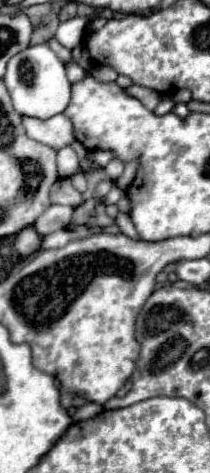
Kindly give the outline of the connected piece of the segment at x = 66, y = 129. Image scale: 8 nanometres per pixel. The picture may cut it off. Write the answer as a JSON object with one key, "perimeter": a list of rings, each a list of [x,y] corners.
{"perimeter":[[[56,114],[50,120],[38,120],[38,118],[24,118],[26,134],[50,146],[52,150],[60,150],[64,146],[70,146],[74,142],[74,128],[72,122],[64,114]]]}

